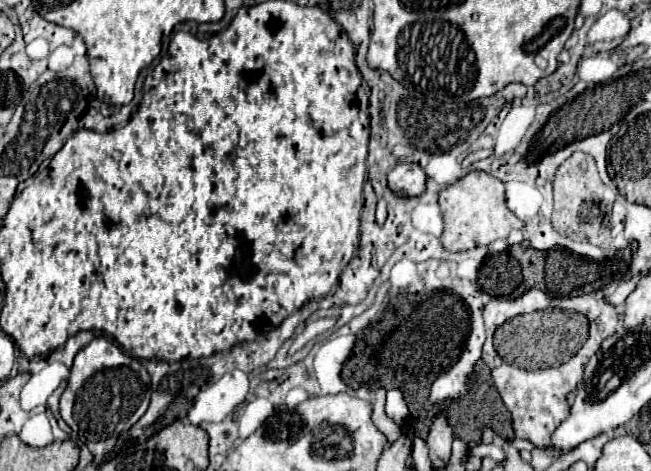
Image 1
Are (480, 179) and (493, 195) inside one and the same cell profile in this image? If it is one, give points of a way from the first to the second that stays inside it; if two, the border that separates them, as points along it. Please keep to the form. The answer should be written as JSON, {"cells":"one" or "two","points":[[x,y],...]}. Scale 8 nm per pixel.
{"cells":"one","points":[[490,185]]}

